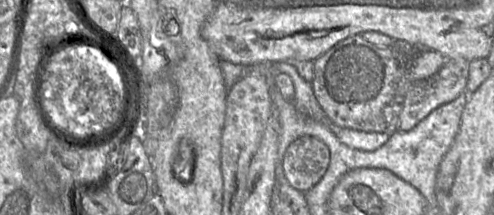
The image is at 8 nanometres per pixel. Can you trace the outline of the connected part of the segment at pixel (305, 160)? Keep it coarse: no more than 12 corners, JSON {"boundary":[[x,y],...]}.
{"boundary":[[313,136],[285,152],[284,175],[306,192],[321,181],[330,150]]}

